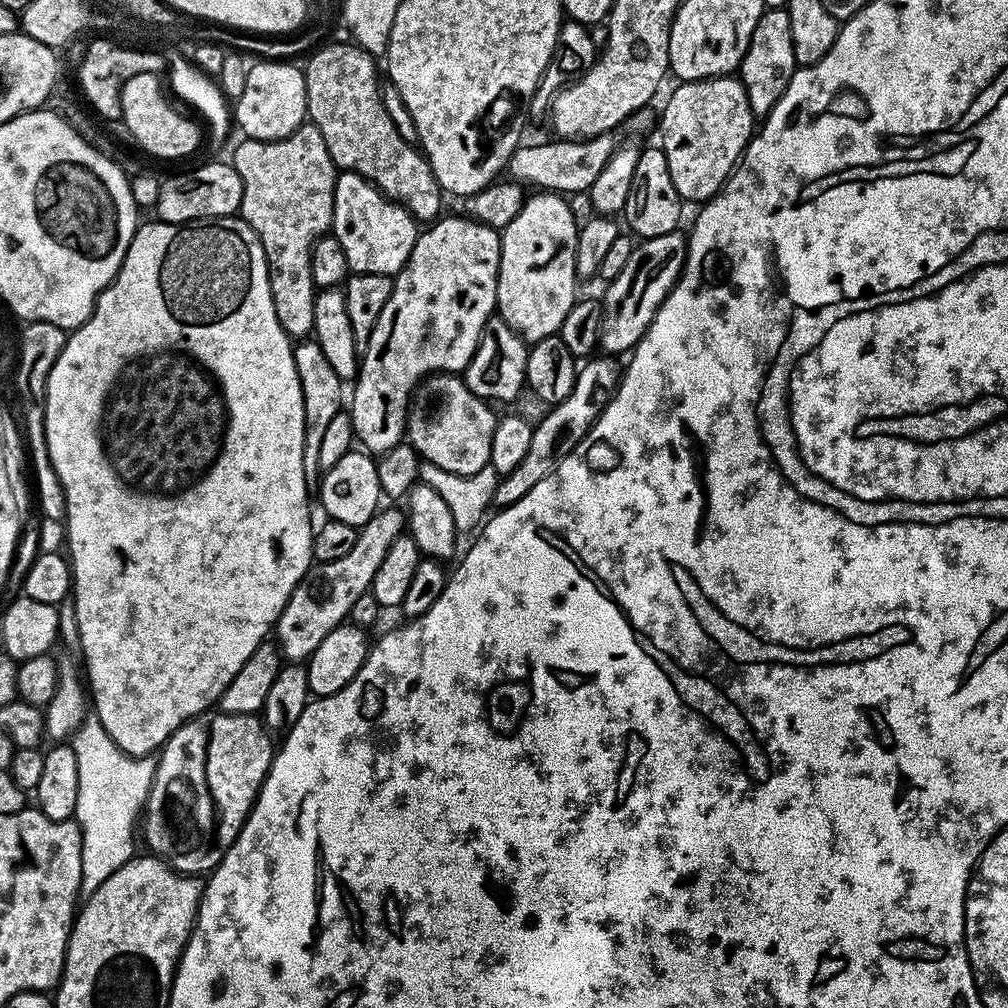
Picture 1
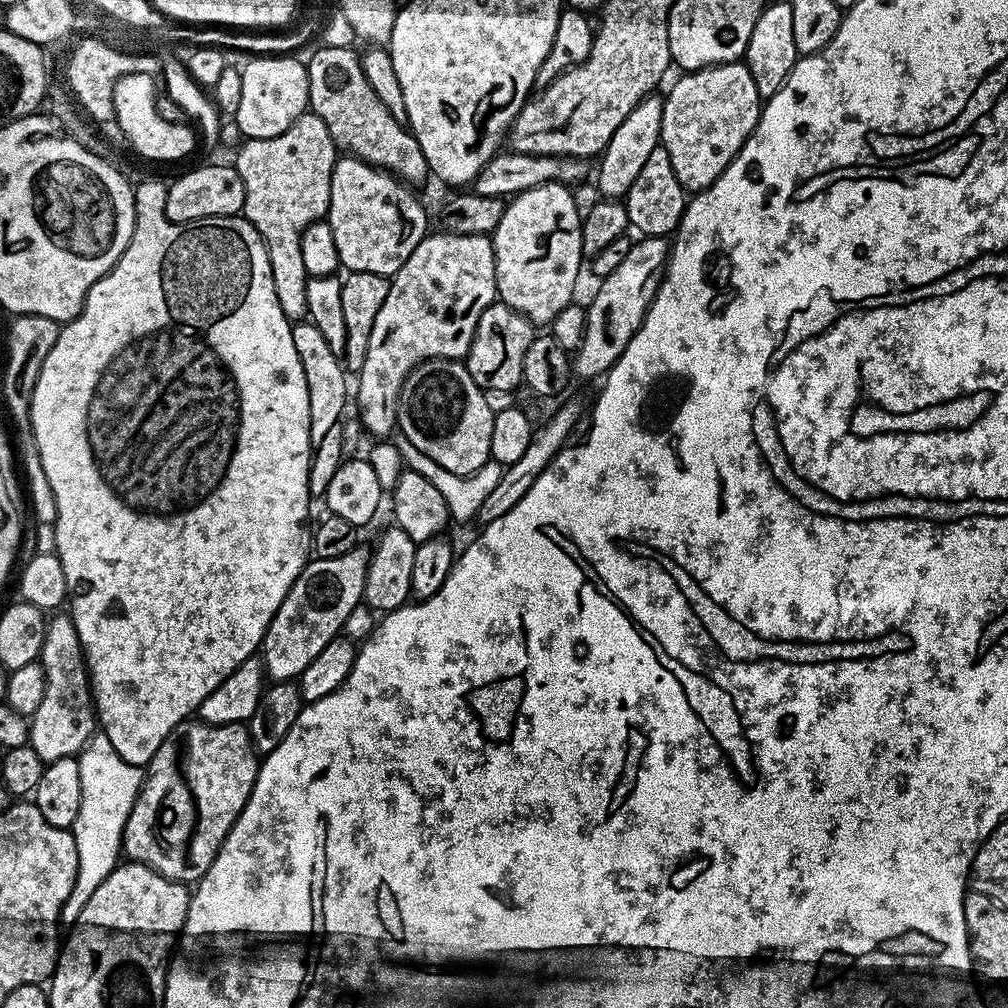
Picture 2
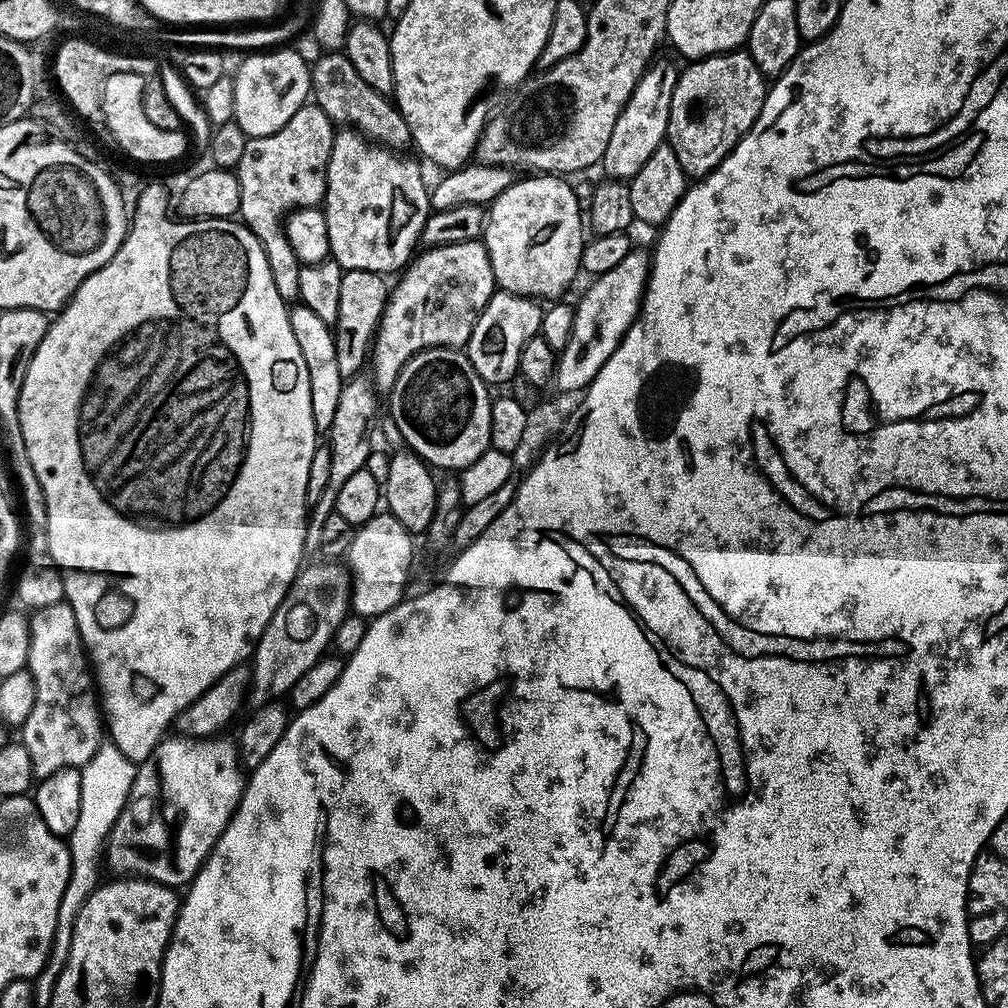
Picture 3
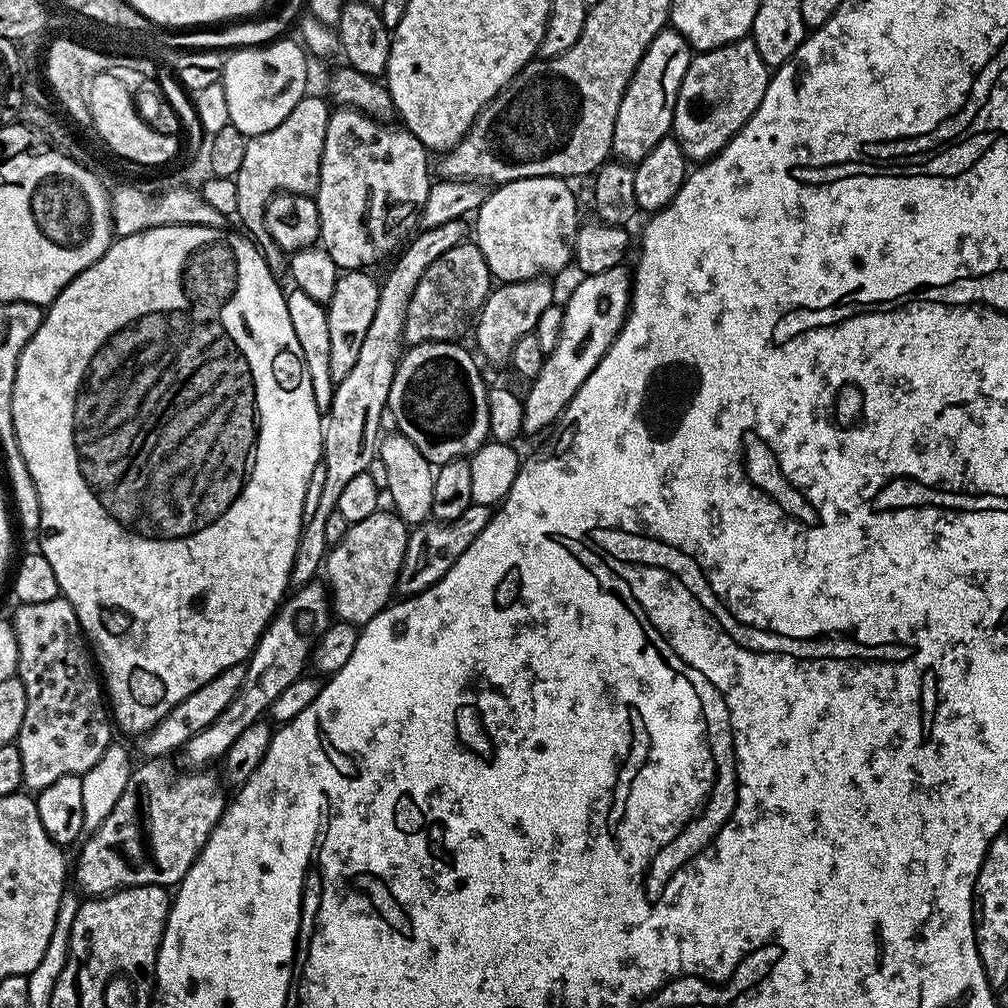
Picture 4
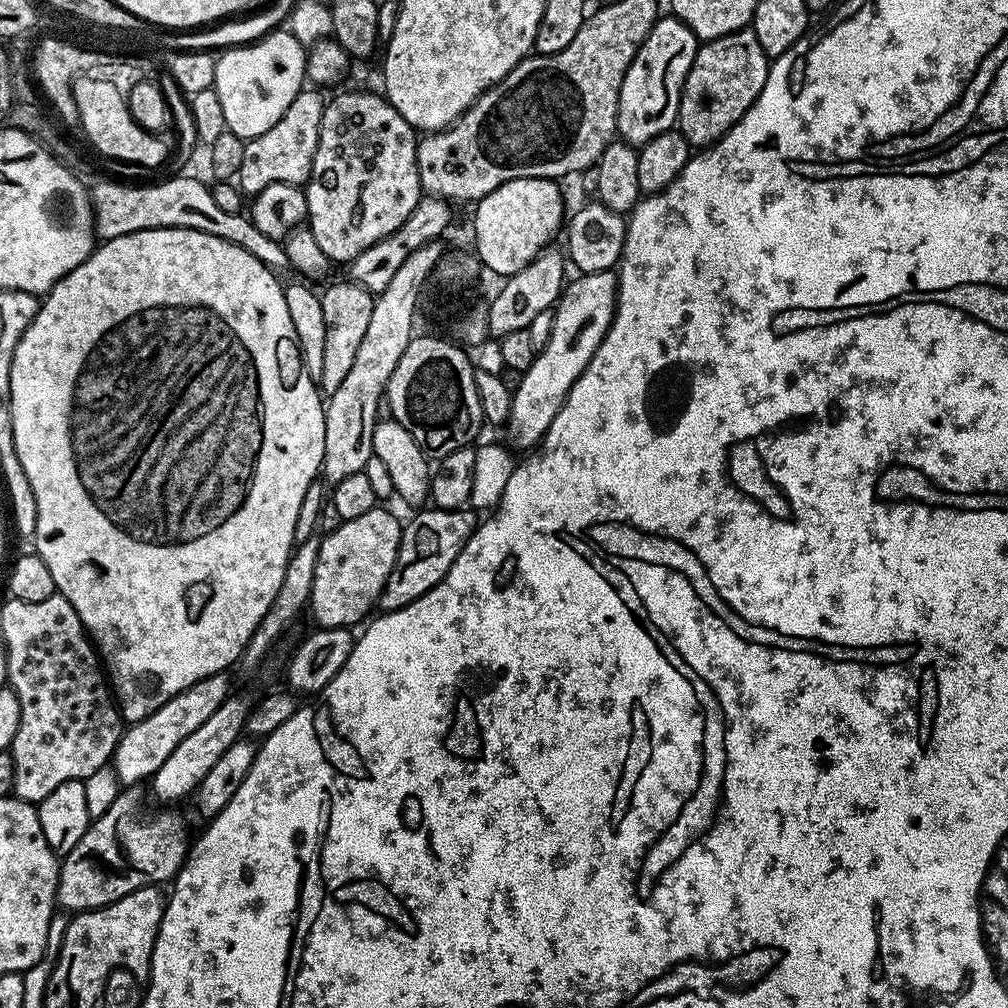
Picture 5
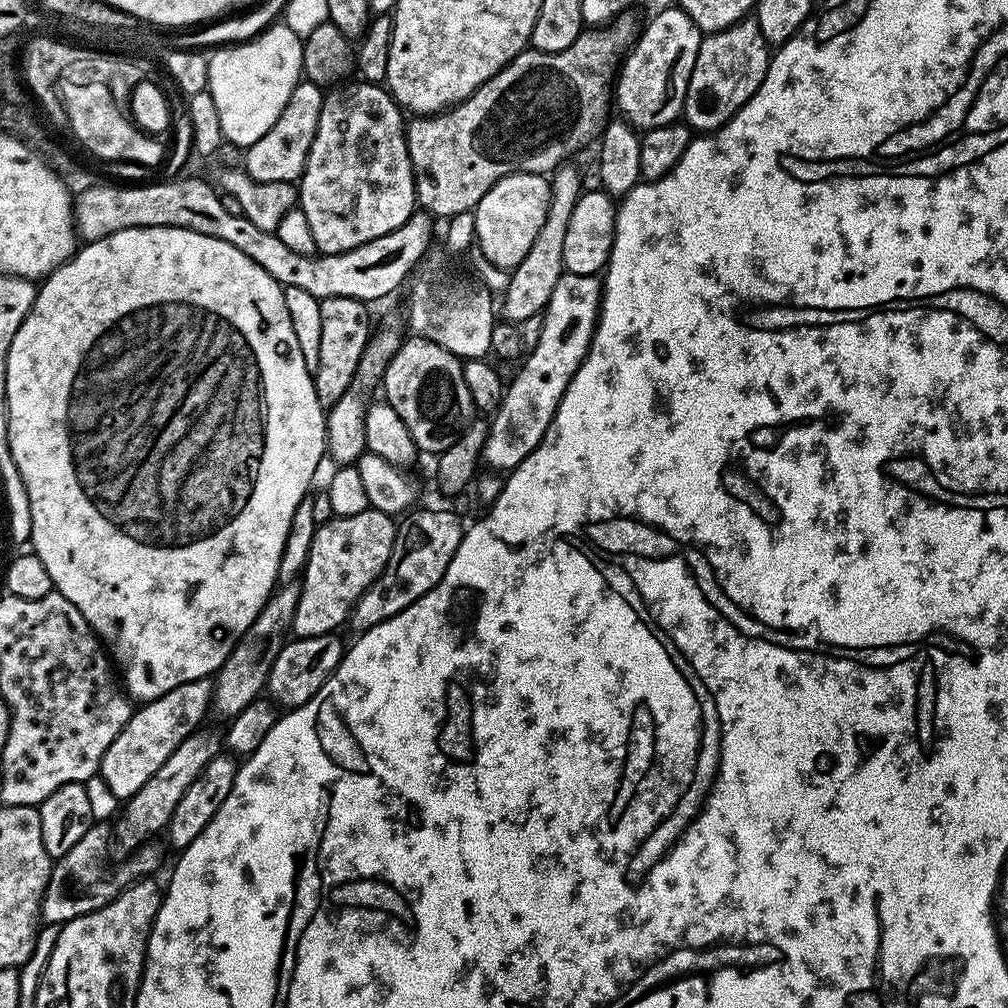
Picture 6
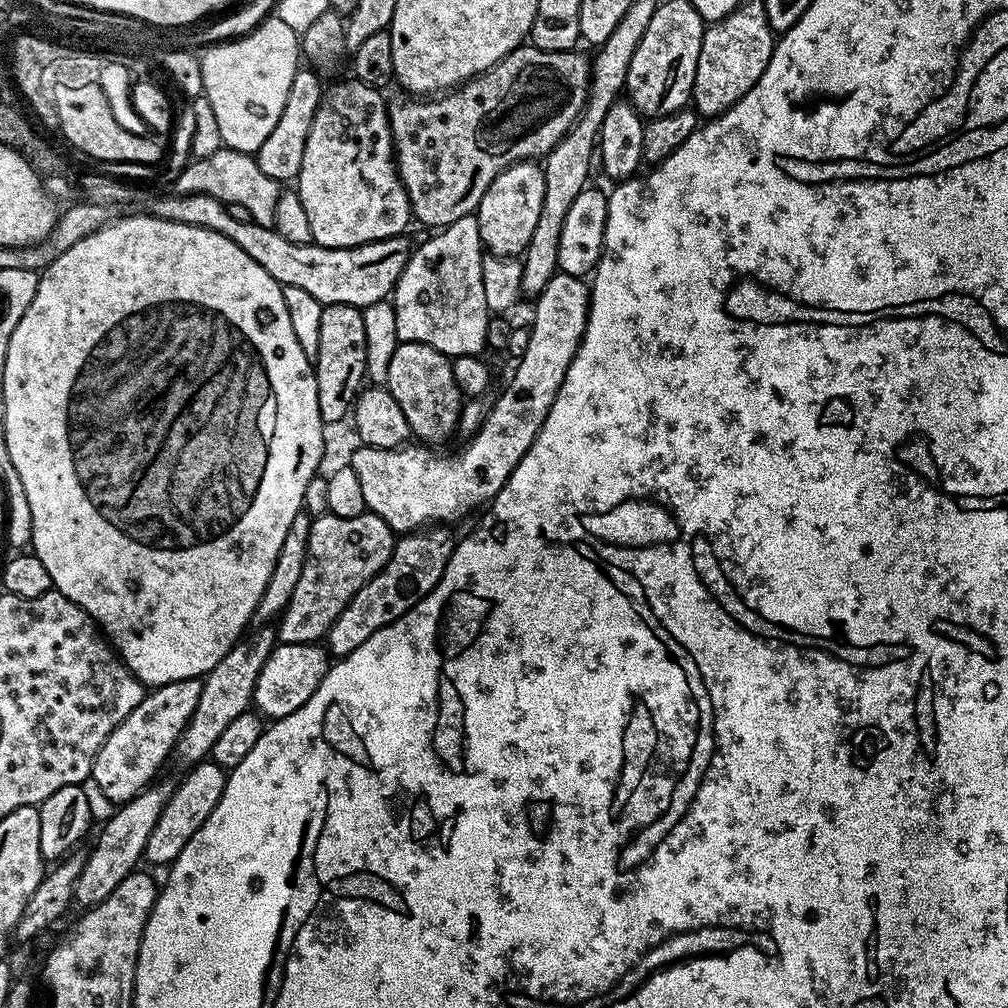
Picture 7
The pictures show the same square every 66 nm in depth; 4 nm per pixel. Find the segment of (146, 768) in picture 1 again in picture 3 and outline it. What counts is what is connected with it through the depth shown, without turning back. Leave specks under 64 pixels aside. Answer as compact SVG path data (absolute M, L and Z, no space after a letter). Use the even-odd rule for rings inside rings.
M104 742L94 754L94 758L90 758L90 762L80 769L82 810L78 810L78 822L74 825L72 833L66 837L68 853L72 859L72 869L68 885L62 894L62 902L58 902L58 922L54 926L54 942L48 961L34 978L37 989L50 990L56 984L58 974L62 974L66 966L66 958L70 954L70 942L74 934L74 922L78 910L82 910L86 898L90 898L92 891L101 883L102 849L107 845L108 835L114 822L118 822L118 814L122 814L122 810L128 806L128 795L136 777L137 765L132 764L128 756L131 755L125 749L111 742Z

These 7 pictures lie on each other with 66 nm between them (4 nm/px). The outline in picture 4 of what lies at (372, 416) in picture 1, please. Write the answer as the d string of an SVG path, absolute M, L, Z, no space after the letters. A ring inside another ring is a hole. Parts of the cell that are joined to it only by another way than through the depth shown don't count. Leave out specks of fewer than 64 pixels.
M465 242L446 250L430 266L414 286L412 297L406 306L402 340L405 345L425 344L427 340L451 340L460 338L464 327L479 313L484 299L494 287L494 277L488 271L486 258L482 258L475 243Z

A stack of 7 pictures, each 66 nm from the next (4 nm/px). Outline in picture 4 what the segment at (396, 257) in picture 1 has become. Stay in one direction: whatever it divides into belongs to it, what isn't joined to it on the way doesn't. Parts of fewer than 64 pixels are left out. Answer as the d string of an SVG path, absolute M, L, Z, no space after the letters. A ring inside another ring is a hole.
M343 106L337 107L326 122L326 142L322 146L322 162L314 199L320 223L318 244L326 254L330 254L330 258L334 258L337 269L364 270L372 266L368 264L374 263L379 256L392 251L395 253L413 231L412 223L417 223L418 213L426 202L430 183L429 149L424 147L421 140L414 138L407 128L392 126L391 123L375 120L365 112Z

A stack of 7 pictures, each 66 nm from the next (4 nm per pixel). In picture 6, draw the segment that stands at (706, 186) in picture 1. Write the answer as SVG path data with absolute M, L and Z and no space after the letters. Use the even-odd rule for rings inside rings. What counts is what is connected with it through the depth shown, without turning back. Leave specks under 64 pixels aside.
M745 18L739 20L737 24L731 24L729 28L707 33L700 41L698 58L694 58L694 70L690 74L686 86L682 113L683 123L700 134L714 132L723 124L727 124L728 119L736 115L736 111L756 93L758 86L762 86L762 82L766 78L769 59L770 45L764 39L755 18Z

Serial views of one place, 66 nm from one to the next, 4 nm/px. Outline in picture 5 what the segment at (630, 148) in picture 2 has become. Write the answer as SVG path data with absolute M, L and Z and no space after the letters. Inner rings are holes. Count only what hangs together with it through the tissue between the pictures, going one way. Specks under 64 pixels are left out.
M671 14L661 15L657 19L634 62L630 62L626 78L622 78L616 119L619 139L626 144L639 146L650 142L650 138L658 138L658 134L673 131L680 115L684 79L688 77L697 47L696 35L681 20Z

